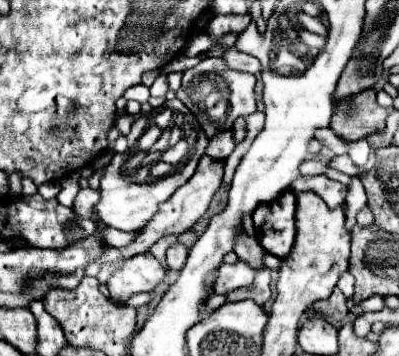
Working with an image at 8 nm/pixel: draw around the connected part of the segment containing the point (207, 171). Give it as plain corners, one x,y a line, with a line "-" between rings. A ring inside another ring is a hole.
202,156
200,162
198,162
198,168
196,168
196,172
194,172
194,176
192,176
180,190
174,192
172,200
168,200
166,204
162,204
160,212
154,216
152,222
148,222
148,224
142,228
140,236
138,236
130,246
126,246
126,248
112,248
112,246
108,246
108,250
104,250
102,262
114,262
114,260
118,260
118,258
130,258
130,256
134,256
134,254
138,254
138,252
146,252
146,250
148,250
158,238
162,238
162,236
180,234
180,232
190,230
190,228
196,224
196,220
208,210
208,206
210,206
214,194
218,192
218,188
220,188
220,184
222,184
222,174
224,174
224,160
212,160
210,156

